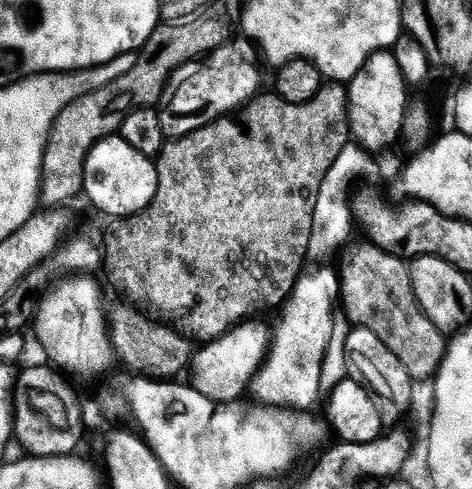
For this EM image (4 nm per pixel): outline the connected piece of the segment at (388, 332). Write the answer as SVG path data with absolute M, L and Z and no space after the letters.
M374 245L355 247L341 270L341 311L355 327L372 331L405 365L413 381L431 381L447 355L449 339L425 317L411 284L411 268L398 254Z

